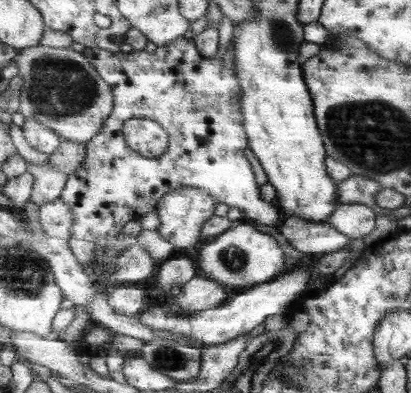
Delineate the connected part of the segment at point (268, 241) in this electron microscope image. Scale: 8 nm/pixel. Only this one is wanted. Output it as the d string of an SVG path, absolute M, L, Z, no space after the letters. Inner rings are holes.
M240 221L227 232L220 234L219 237L210 241L204 241L199 247L198 268L200 274L220 282L223 286L227 286L234 293L244 293L254 286L271 282L278 278L287 268L285 262L285 253L279 247L277 239L256 230L249 222Z

